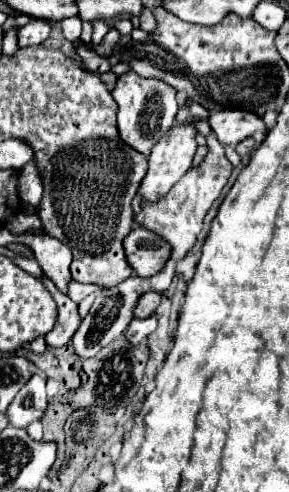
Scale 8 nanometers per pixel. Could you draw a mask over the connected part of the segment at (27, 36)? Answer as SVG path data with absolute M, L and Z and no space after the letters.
M33 18L27 26L23 26L19 30L19 48L45 42L45 38L49 36L49 32L51 32L51 28L49 28L49 24L45 20Z

